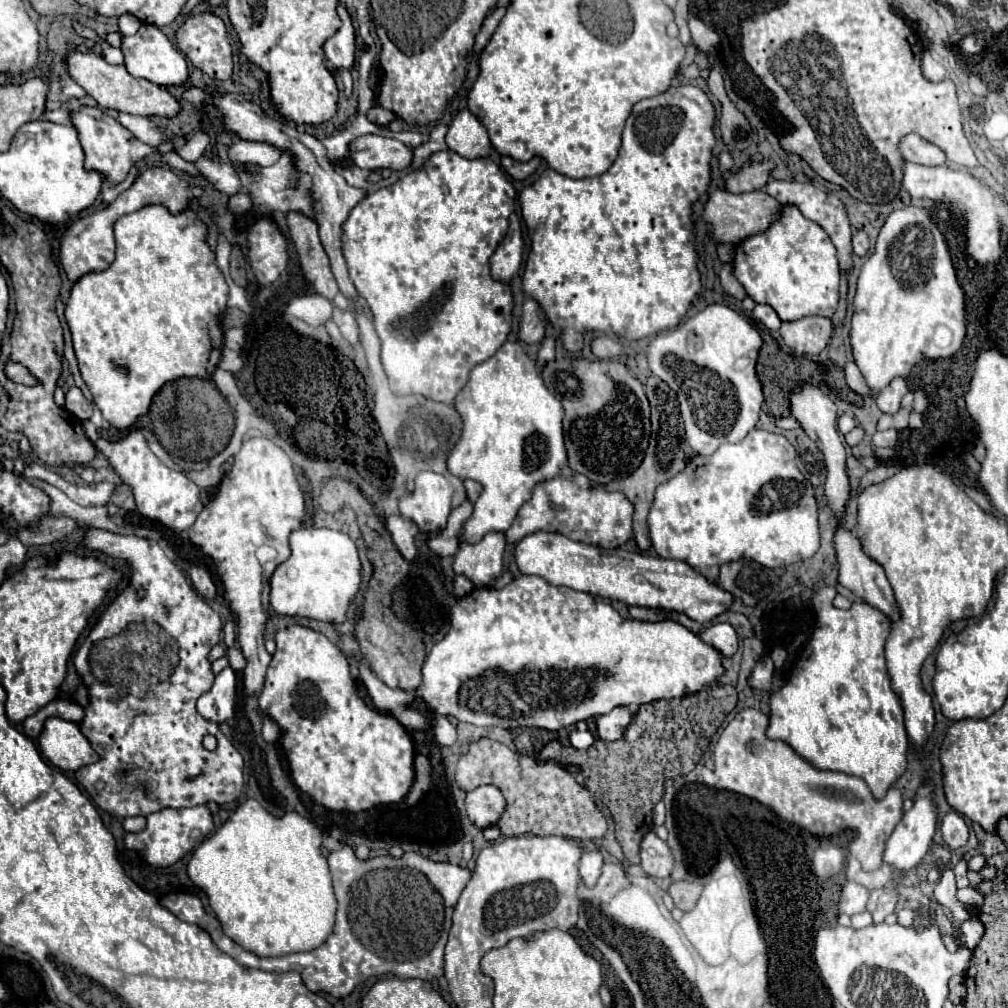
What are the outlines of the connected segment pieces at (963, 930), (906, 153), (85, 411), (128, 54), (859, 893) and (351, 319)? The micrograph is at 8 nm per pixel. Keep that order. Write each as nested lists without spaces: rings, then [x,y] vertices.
[[[977,918],[963,922],[957,930],[957,938],[961,940],[961,944],[965,942],[965,948],[969,948],[969,950],[973,950],[979,944],[981,936],[983,936],[983,924]]]
[[[907,134],[899,142],[899,150],[905,160],[925,166],[937,166],[945,162],[945,154],[941,148],[933,146],[931,142],[925,142],[923,138],[917,138],[917,134]]]
[[[71,386],[67,392],[67,410],[75,414],[79,420],[87,420],[93,414],[91,402],[83,396],[83,392],[77,386]]]
[[[141,24],[137,34],[123,36],[121,52],[125,54],[125,68],[135,78],[145,78],[145,80],[149,80],[153,84],[159,84],[159,86],[169,86],[169,84],[179,86],[187,80],[187,62],[185,62],[185,58],[171,46],[167,36],[157,26]]]
[[[849,882],[849,884],[845,884],[845,888],[841,892],[839,910],[853,916],[853,914],[865,910],[867,900],[869,900],[869,890],[857,882]]]
[[[335,308],[333,312],[333,322],[339,326],[343,338],[351,344],[351,346],[357,346],[359,344],[359,326],[355,322],[355,316],[349,312],[349,310],[339,310]]]

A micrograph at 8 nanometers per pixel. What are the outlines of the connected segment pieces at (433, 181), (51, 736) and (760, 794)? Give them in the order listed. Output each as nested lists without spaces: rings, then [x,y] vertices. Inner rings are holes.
[[[443,150],[443,152],[435,152],[431,154],[425,164],[419,170],[413,170],[405,176],[401,176],[395,184],[387,186],[387,188],[379,188],[377,192],[369,194],[365,200],[361,200],[351,212],[349,218],[345,220],[343,226],[343,254],[345,254],[345,262],[349,268],[349,278],[355,284],[357,292],[361,298],[365,298],[365,302],[369,304],[371,312],[373,312],[373,324],[375,330],[381,338],[381,362],[383,368],[389,376],[389,386],[395,394],[423,394],[429,396],[437,402],[445,402],[445,404],[453,404],[457,392],[465,386],[467,378],[469,378],[469,370],[491,358],[497,348],[507,340],[509,332],[511,332],[511,324],[513,324],[513,294],[511,294],[511,286],[505,282],[499,282],[491,276],[491,266],[489,266],[489,258],[493,256],[495,248],[499,246],[499,242],[503,240],[505,232],[507,232],[507,220],[509,214],[515,208],[515,188],[513,184],[507,180],[505,172],[491,160],[491,158],[475,158],[475,160],[467,160],[461,158],[457,152],[451,150]]]
[[[47,718],[39,734],[38,748],[50,765],[61,770],[77,770],[85,764],[97,762],[97,752],[81,734],[75,722],[63,718]]]
[[[743,708],[719,734],[717,744],[713,750],[714,772],[717,776],[717,788],[731,790],[743,796],[749,796],[753,800],[759,800],[761,804],[769,806],[773,812],[777,812],[781,818],[787,822],[793,822],[811,834],[817,836],[831,836],[837,834],[845,828],[855,830],[855,840],[849,846],[851,856],[855,856],[861,862],[863,870],[875,870],[881,866],[883,858],[881,854],[885,852],[885,842],[889,834],[895,830],[903,816],[903,800],[901,800],[901,790],[897,786],[891,786],[883,798],[873,798],[869,786],[865,784],[863,778],[849,776],[843,772],[831,772],[831,770],[819,770],[805,758],[801,758],[787,742],[781,740],[771,740],[765,732],[769,726],[769,716],[761,710],[755,708]]]

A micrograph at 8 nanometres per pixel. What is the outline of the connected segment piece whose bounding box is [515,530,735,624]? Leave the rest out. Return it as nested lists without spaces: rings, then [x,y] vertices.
[[[537,530],[525,536],[515,546],[515,558],[521,574],[533,574],[545,578],[551,586],[567,586],[593,596],[619,600],[629,606],[647,606],[683,612],[685,616],[705,624],[727,612],[733,604],[733,594],[721,590],[717,582],[709,582],[703,574],[697,574],[689,564],[667,560],[661,556],[649,556],[629,550],[603,550],[601,546],[575,542],[561,532]]]

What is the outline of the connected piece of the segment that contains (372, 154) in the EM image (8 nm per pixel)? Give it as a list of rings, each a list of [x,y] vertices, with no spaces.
[[[363,134],[351,142],[349,158],[363,170],[403,170],[411,162],[411,148],[395,138]]]

